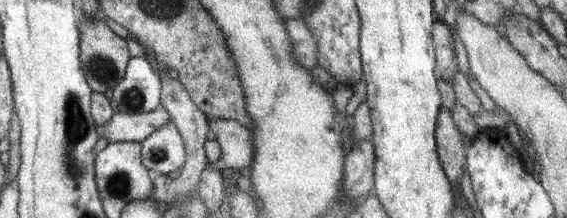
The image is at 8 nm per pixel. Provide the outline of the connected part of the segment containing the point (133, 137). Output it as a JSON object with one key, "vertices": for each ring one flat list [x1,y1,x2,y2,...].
{"vertices":[[160,105,152,112,143,114,123,114,116,112,109,120,109,124,99,128,100,136,107,139,109,143,115,142,143,142,155,130,169,124,171,117,167,110]]}

